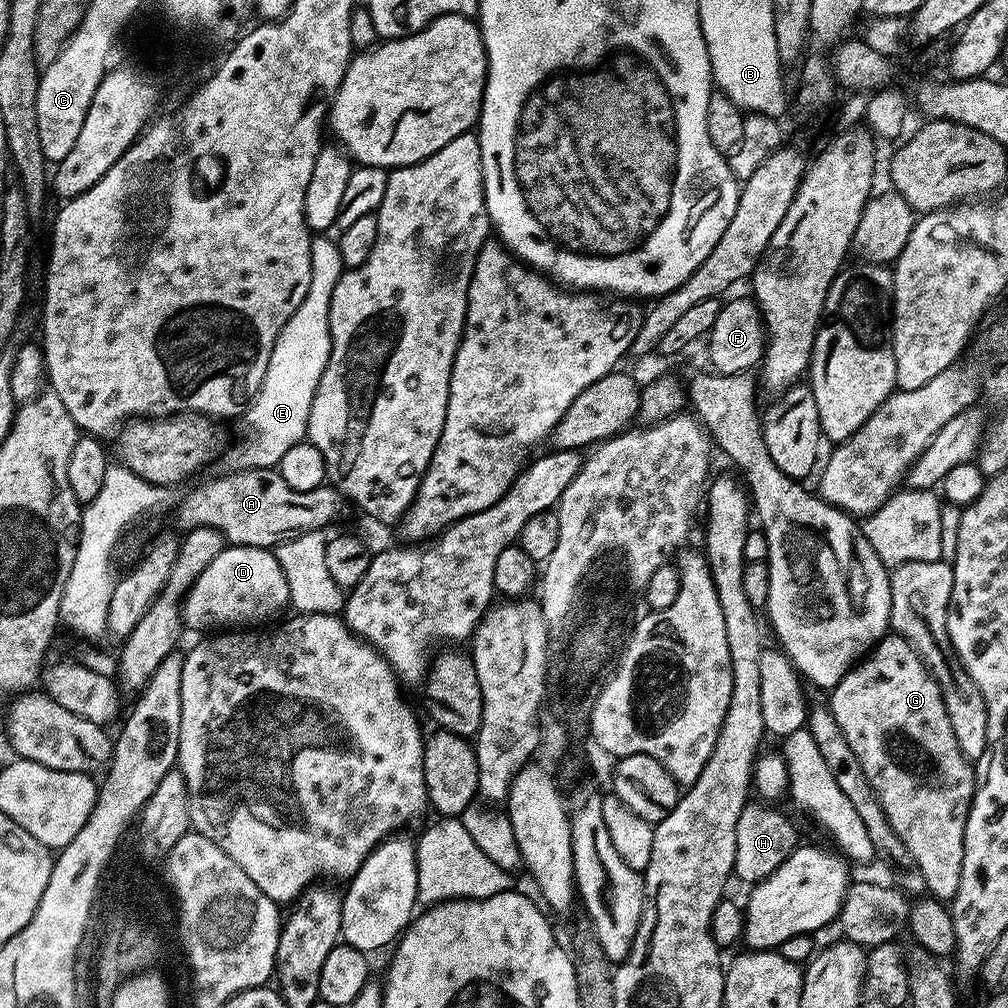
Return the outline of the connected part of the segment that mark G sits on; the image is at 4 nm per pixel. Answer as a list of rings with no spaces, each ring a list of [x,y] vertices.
[[[888,634],[885,635],[883,640],[879,640],[876,643],[875,648],[873,648],[871,652],[867,653],[867,655],[865,655],[863,659],[859,661],[859,663],[851,668],[850,671],[847,672],[840,681],[838,681],[835,688],[831,689],[830,696],[832,696],[832,698],[830,697],[832,715],[834,716],[835,721],[838,722],[838,726],[841,727],[842,734],[845,735],[846,742],[849,743],[850,749],[854,750],[854,754],[858,756],[858,760],[862,764],[862,770],[865,771],[865,776],[869,780],[870,786],[876,792],[877,800],[881,803],[882,810],[885,811],[886,818],[889,819],[890,826],[894,828],[894,832],[898,834],[898,838],[900,838],[902,842],[905,843],[906,850],[908,850],[909,854],[912,856],[912,863],[914,865],[915,871],[919,873],[919,875],[920,872],[922,875],[924,875],[924,884],[929,888],[930,891],[932,891],[929,893],[931,893],[935,899],[941,902],[951,901],[953,894],[955,894],[955,892],[958,890],[958,882],[960,881],[960,875],[962,874],[962,854],[964,853],[964,831],[966,830],[966,818],[968,817],[968,811],[972,805],[972,796],[978,787],[978,772],[977,769],[976,772],[974,769],[972,769],[972,767],[974,767],[973,761],[967,760],[967,758],[965,758],[965,756],[962,754],[962,750],[958,746],[958,738],[954,738],[954,726],[950,726],[950,714],[946,714],[946,702],[942,698],[942,690],[940,689],[939,682],[936,680],[936,677],[932,675],[932,669],[924,663],[923,658],[918,653],[916,653],[915,646],[913,646],[905,636]]]

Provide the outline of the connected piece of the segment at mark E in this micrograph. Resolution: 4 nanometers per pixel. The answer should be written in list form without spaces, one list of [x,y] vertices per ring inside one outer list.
[[[324,234],[312,236],[310,290],[306,290],[302,306],[290,314],[274,342],[274,350],[270,350],[270,362],[266,366],[262,386],[242,416],[242,420],[248,423],[248,433],[228,453],[223,453],[225,469],[241,472],[247,468],[276,468],[282,454],[308,435],[310,406],[332,349],[328,317],[330,298],[334,294],[334,286],[338,286],[338,278],[346,271],[339,243],[328,238]]]

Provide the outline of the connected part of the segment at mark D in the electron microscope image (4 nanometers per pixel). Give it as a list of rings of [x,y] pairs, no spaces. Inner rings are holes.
[[[237,544],[235,546],[225,546],[220,551],[218,558],[214,558],[214,562],[210,562],[210,566],[206,566],[206,570],[202,570],[202,574],[198,574],[198,578],[192,584],[192,587],[185,593],[182,601],[182,615],[184,618],[184,628],[190,630],[193,628],[196,632],[204,632],[200,634],[212,634],[217,630],[248,630],[253,626],[260,626],[256,624],[264,624],[271,618],[275,612],[280,612],[283,608],[287,609],[288,603],[288,587],[286,586],[286,574],[282,574],[282,566],[278,566],[278,558],[275,551],[266,548],[255,548],[254,546],[242,546]]]

